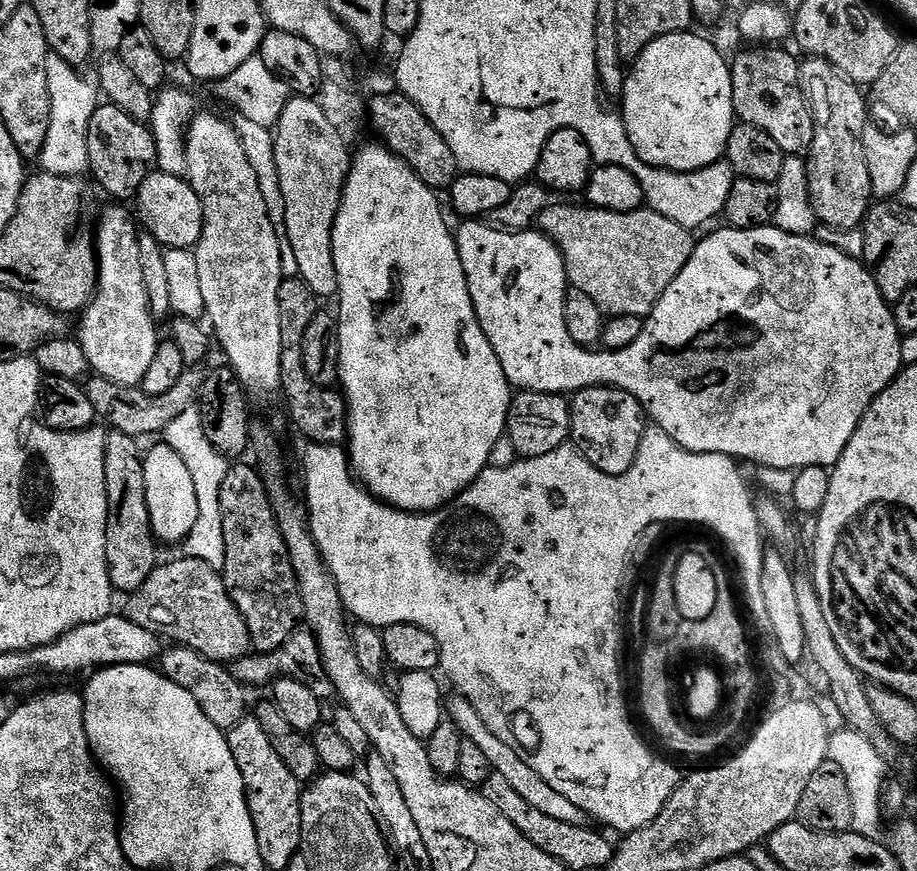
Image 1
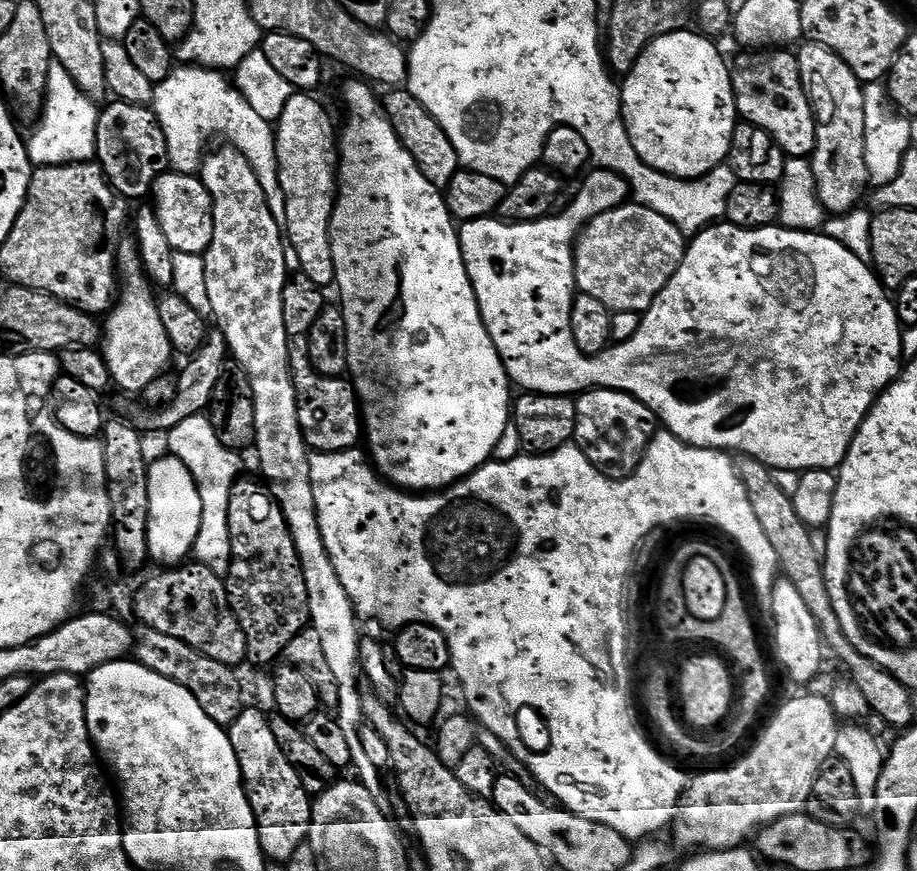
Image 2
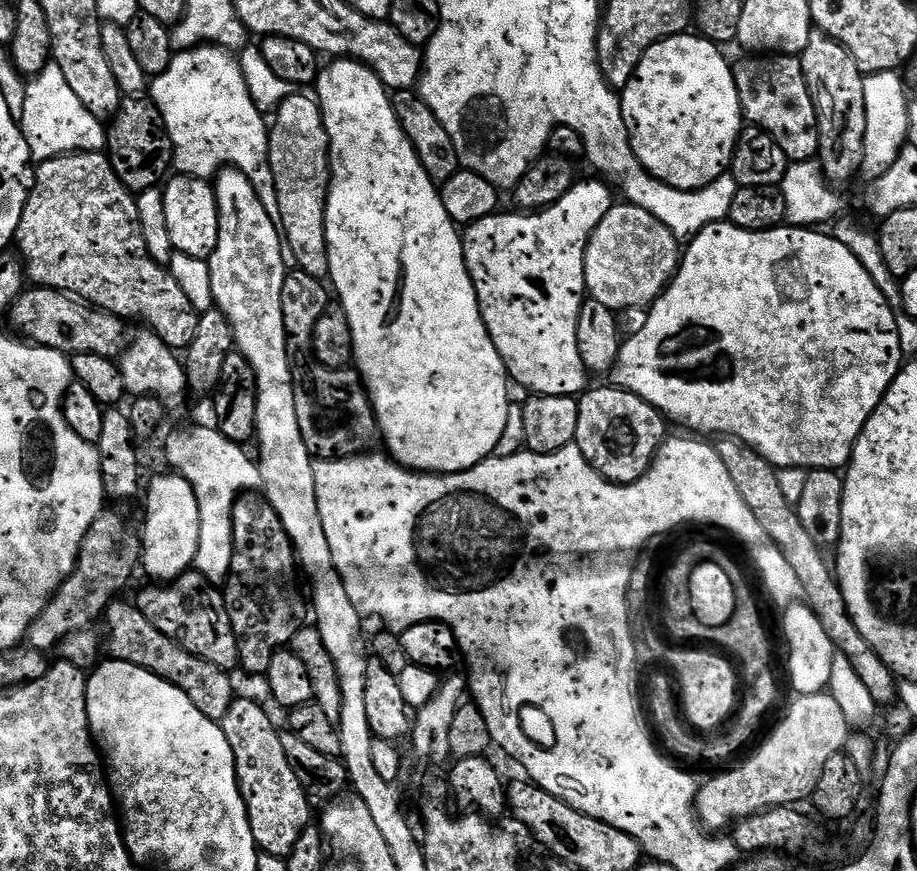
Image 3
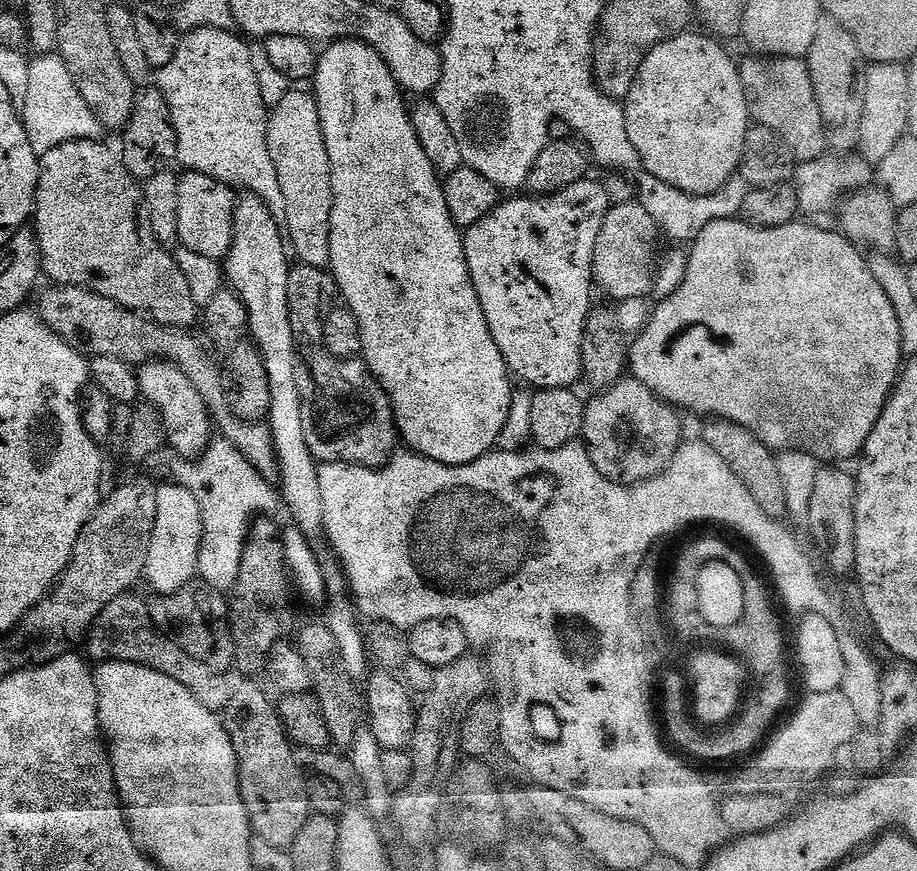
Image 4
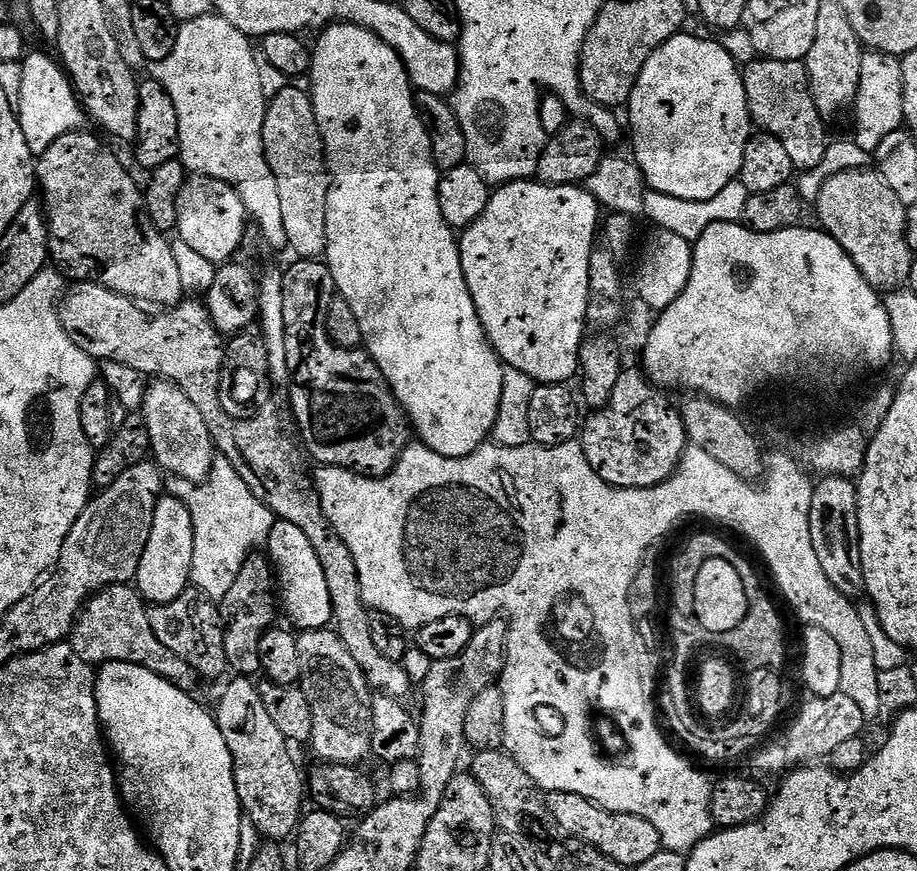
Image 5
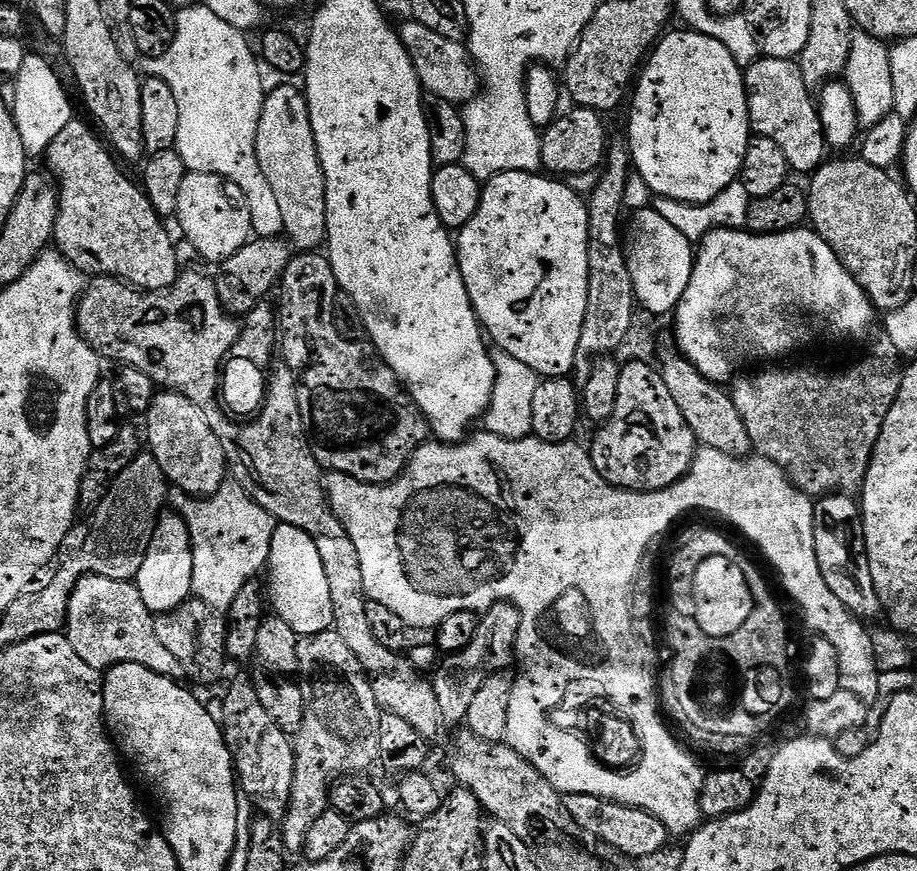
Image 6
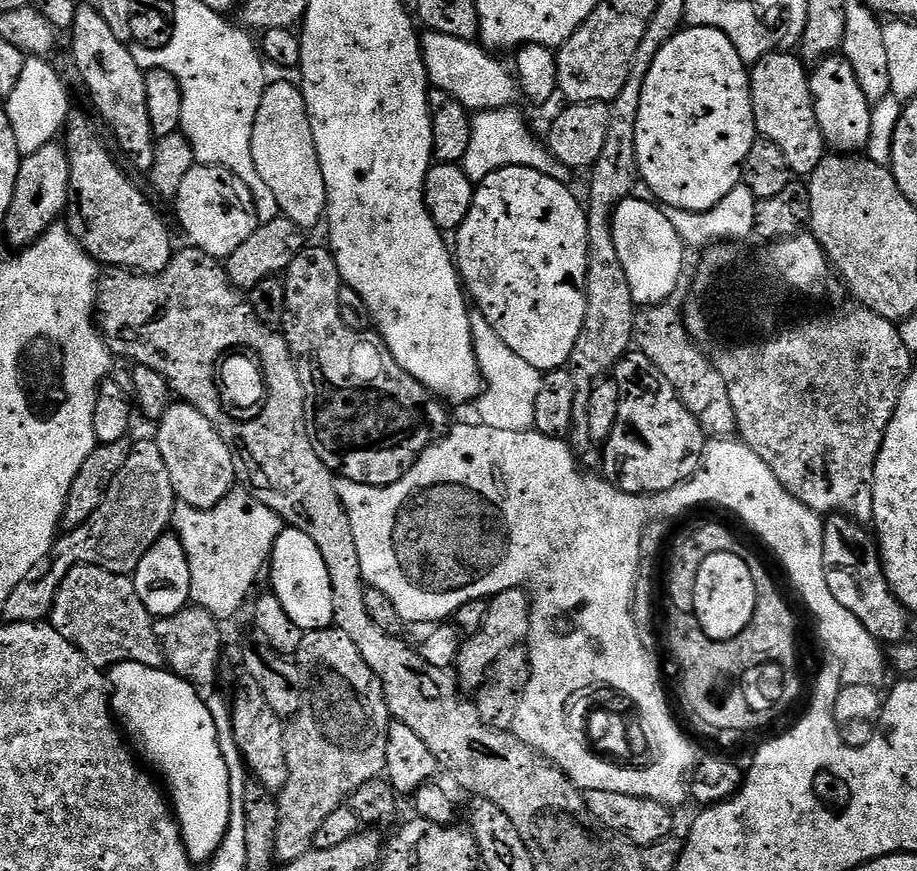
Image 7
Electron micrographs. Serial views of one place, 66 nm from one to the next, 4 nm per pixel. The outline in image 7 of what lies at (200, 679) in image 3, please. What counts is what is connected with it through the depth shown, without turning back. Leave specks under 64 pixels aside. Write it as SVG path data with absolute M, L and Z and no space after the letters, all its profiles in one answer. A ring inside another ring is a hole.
M79 564L74 566L60 583L56 592L50 623L62 638L66 638L74 647L101 670L110 670L122 662L138 662L142 666L164 668L164 651L156 637L156 620L142 606L142 598L136 593L136 581L123 572L112 572L108 568L99 568L97 564Z

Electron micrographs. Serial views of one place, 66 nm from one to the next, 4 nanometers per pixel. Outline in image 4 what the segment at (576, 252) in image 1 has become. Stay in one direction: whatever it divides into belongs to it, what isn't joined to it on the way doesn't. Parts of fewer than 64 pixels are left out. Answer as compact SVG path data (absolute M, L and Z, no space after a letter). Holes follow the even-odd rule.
M640 203L609 207L592 255L595 283L600 283L601 290L612 300L640 300L644 295L649 295L653 291L653 277L658 265L656 247L660 240L660 228Z

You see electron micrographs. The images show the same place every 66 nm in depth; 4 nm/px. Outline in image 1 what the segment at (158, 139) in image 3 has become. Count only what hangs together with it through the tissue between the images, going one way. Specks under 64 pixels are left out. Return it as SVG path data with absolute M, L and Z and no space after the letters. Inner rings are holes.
M107 102L96 107L90 118L88 172L98 188L100 183L99 191L113 196L116 199L113 201L131 201L142 186L142 182L146 182L151 172L157 171L158 140L152 137L148 127L147 123L135 120L130 114L126 114L126 110L118 110L118 106Z

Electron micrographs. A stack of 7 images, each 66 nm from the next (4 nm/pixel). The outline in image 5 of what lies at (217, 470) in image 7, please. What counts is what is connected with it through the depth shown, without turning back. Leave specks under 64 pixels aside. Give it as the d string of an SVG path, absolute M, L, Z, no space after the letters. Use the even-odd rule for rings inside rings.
M153 379L146 390L142 415L150 430L151 455L155 463L165 473L186 478L195 484L204 483L218 458L218 449L206 426L206 418L198 414L198 406L186 398L180 386L170 380Z

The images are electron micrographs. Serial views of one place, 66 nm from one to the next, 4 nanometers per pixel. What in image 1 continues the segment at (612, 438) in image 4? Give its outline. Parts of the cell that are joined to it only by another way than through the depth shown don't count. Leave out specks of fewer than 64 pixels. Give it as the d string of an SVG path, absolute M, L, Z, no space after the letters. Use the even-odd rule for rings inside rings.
M583 388L571 397L571 443L592 465L607 476L621 476L634 466L642 446L646 413L635 398L617 388Z

